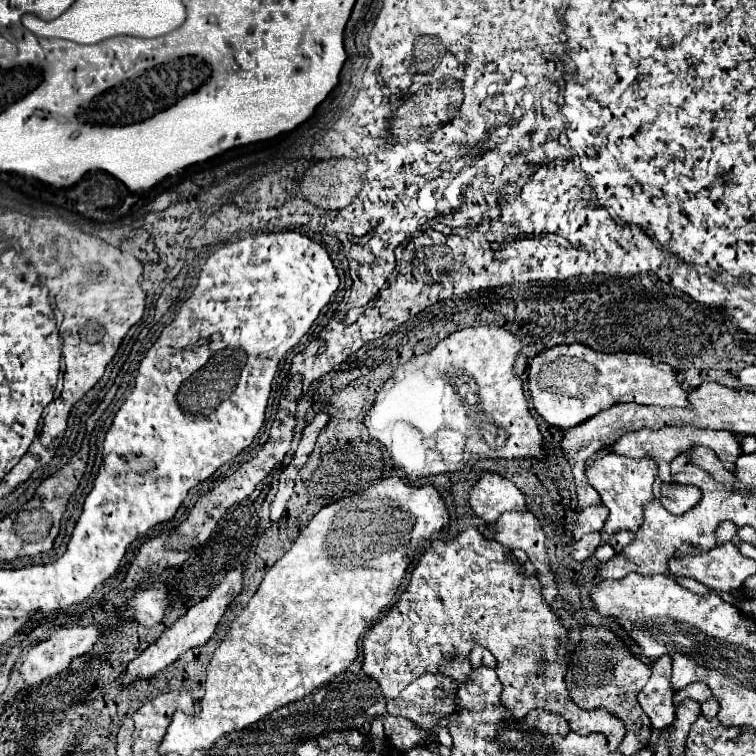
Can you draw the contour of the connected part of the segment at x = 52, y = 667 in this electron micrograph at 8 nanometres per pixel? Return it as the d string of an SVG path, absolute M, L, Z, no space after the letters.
M74 626L60 629L50 639L34 645L20 667L24 681L28 685L38 685L40 681L60 673L74 657L90 651L98 635L98 627Z

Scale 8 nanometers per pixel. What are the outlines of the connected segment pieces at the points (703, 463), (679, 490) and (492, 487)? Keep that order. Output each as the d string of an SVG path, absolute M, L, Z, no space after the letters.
M692 445L688 449L688 463L690 465L696 465L704 471L708 471L718 483L724 483L724 485L732 485L736 481L734 473L728 471L722 461L716 457L716 453L712 453L712 449L708 447L702 447L702 445Z
M664 485L662 487L662 505L670 513L684 513L692 509L701 499L702 493L694 485Z
M482 473L482 477L468 491L468 503L472 513L494 523L506 511L526 511L526 501L520 489L498 473Z

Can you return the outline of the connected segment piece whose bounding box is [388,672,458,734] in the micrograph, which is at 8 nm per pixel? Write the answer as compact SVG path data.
M426 673L406 687L398 699L388 701L388 713L406 717L430 734L434 723L442 717L442 707L446 707L444 715L456 713L456 691L456 679L444 673Z

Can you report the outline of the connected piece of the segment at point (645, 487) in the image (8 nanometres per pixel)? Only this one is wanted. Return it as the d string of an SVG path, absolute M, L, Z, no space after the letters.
M606 453L604 457L596 459L588 467L588 483L600 493L602 503L608 507L610 515L606 519L604 529L600 531L600 537L604 543L610 541L610 537L618 531L632 531L636 533L642 523L642 509L652 501L652 483L658 473L658 463L652 457L640 457L640 459L628 459L614 453Z

